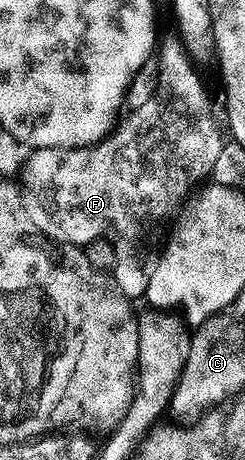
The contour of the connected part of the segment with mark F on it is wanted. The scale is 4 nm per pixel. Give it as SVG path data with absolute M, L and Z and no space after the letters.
M162 42L157 61L159 89L170 96L176 111L147 104L135 109L123 126L121 123L102 141L95 142L92 146L78 146L74 150L66 150L62 146L31 149L20 171L20 186L25 197L38 205L29 207L28 217L31 223L47 239L50 237L59 238L62 242L75 242L81 248L102 239L108 240L115 252L112 281L118 291L131 300L141 299L145 295L150 272L158 263L168 223L177 215L195 187L209 179L206 177L213 172L214 165L219 165L224 145L219 119L217 122L214 118L204 82L185 45L180 42L177 46L172 46Z

